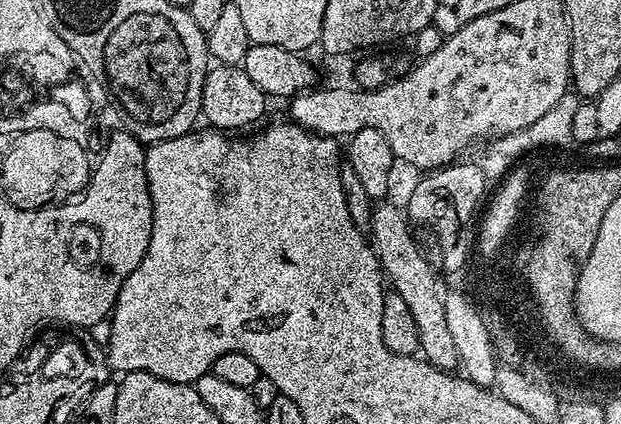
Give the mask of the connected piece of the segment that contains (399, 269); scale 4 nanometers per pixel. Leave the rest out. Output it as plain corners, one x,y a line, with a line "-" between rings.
381,201
372,211
370,238
374,243
376,257
380,260
381,271
387,285
398,296
402,296
402,300
406,300
410,314
414,316
420,340
419,353
439,370
455,371
460,366
460,357
458,347
450,336
450,327
446,324
446,290
440,287
440,278
436,275
437,267
432,267
427,256
420,251
420,246
412,235
414,227
408,221
407,213
388,201

